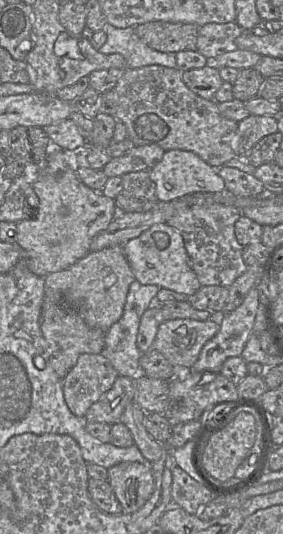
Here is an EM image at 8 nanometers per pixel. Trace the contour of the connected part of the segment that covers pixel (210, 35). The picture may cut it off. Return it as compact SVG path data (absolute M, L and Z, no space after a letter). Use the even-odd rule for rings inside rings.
M236 21L205 24L199 27L196 50L207 59L235 51L236 39L243 30Z

